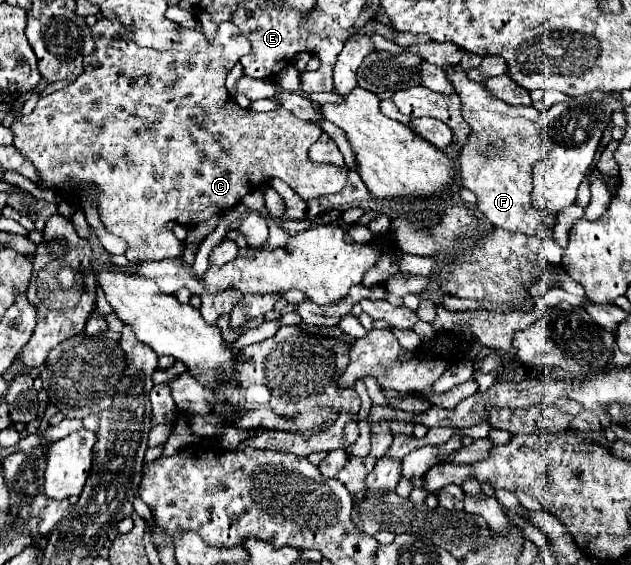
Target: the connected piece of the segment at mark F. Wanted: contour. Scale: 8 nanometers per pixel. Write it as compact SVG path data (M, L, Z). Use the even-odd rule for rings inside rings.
M444 64L442 70L448 74L452 86L456 86L456 92L464 106L464 118L472 126L472 138L468 140L468 146L462 148L458 158L458 174L462 186L476 194L478 210L494 226L504 228L508 232L536 234L542 240L544 250L548 250L548 262L560 264L562 248L554 242L552 230L546 226L548 216L532 208L532 170L536 162L540 162L540 158L544 158L544 154L554 147L548 136L549 121L546 114L538 112L534 106L506 104L504 100L496 98L484 84L464 78L464 70L454 64ZM498 138L506 140L506 148L502 150L502 154L496 158L484 156L486 146L496 142Z

